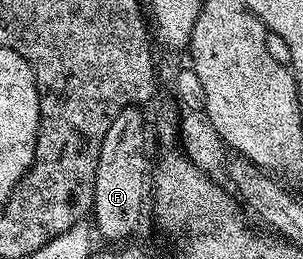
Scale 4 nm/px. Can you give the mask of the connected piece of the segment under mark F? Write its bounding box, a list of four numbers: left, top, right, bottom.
[92,105,146,242]

